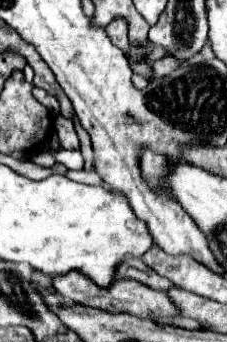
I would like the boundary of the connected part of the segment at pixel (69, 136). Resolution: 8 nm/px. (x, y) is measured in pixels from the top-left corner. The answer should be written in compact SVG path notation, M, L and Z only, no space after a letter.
M57 116L55 118L55 126L57 126L57 136L59 136L59 144L67 150L79 150L79 138L75 132L75 126L71 120Z

